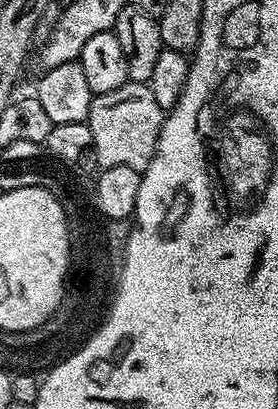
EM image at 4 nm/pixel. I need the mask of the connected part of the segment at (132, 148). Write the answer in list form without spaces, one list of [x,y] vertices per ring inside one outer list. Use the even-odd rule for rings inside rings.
[[[127,82],[112,93],[100,93],[90,106],[88,120],[92,129],[92,145],[99,167],[128,165],[128,169],[145,171],[156,153],[160,129],[164,118],[164,108],[152,97],[149,83]]]

